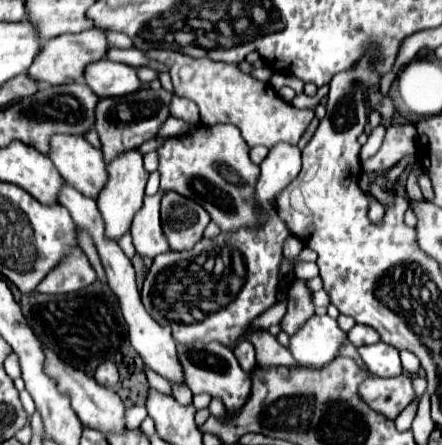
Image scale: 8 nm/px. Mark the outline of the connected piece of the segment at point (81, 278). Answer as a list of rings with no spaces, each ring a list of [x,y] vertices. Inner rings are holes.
[[[75,245],[57,265],[57,269],[51,269],[51,273],[37,285],[39,293],[71,293],[77,289],[83,289],[91,285],[97,279],[95,269],[91,267],[87,255],[81,251],[79,245]]]

